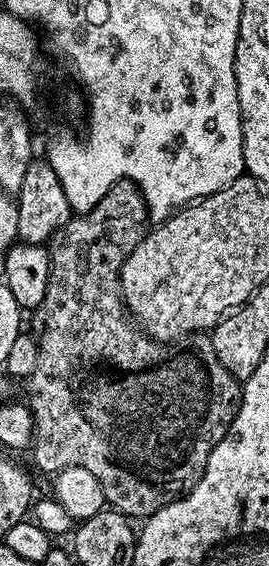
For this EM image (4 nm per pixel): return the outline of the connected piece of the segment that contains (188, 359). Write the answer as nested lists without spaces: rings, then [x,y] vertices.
[[[119,181],[106,191],[106,195],[88,213],[73,216],[62,228],[52,234],[46,248],[50,259],[50,279],[46,283],[46,295],[42,299],[38,316],[40,316],[40,333],[38,332],[38,363],[34,367],[32,376],[27,378],[28,393],[32,396],[30,408],[32,410],[32,443],[30,454],[32,461],[44,473],[55,475],[66,467],[86,467],[98,483],[102,483],[104,500],[117,513],[123,513],[129,519],[147,519],[157,513],[162,507],[169,505],[171,501],[179,501],[185,493],[196,486],[198,479],[202,479],[204,468],[208,462],[208,454],[212,452],[213,442],[208,441],[208,433],[223,435],[228,432],[228,426],[236,415],[236,407],[242,392],[241,382],[232,376],[232,372],[225,367],[214,355],[214,343],[207,332],[189,333],[187,337],[179,341],[165,343],[156,341],[147,333],[141,331],[130,320],[126,312],[124,302],[118,292],[120,280],[120,268],[122,263],[134,251],[134,247],[144,238],[146,226],[144,226],[144,213],[146,214],[146,202],[140,186],[133,181]]]

